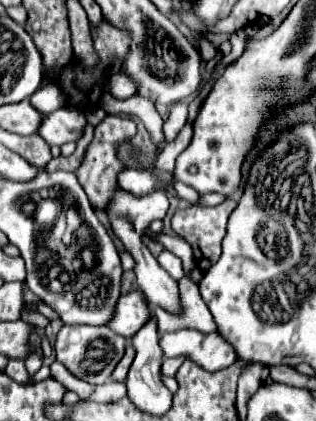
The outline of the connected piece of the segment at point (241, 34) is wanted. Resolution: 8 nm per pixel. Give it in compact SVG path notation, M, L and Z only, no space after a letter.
M237 31L237 33L233 33L233 35L229 37L231 45L233 45L233 51L231 51L227 57L223 57L223 59L221 59L221 65L219 65L219 67L223 67L225 63L229 63L229 61L237 59L237 57L243 53L243 49L245 49L245 39L247 39L245 31Z

